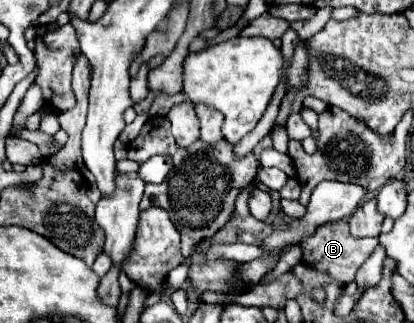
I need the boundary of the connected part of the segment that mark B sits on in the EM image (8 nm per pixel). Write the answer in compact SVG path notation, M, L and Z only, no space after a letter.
M337 221L337 223L325 223L321 227L317 227L317 231L309 237L305 237L305 241L301 241L301 249L303 249L303 257L301 263L331 275L341 287L345 287L347 283L351 283L355 279L355 271L365 263L365 259L371 255L371 251L375 249L379 241L377 239L355 239L349 233L349 223L347 221Z

